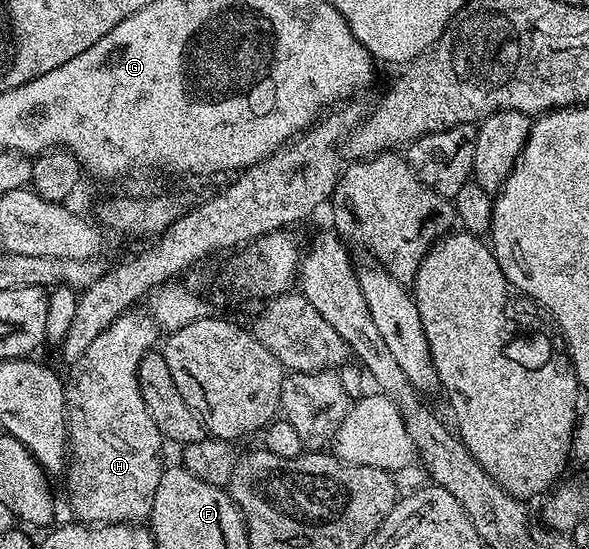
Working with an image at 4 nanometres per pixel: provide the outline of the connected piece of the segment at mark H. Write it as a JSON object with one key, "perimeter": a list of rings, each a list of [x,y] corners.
{"perimeter":[[[138,311],[121,313],[107,329],[100,331],[100,335],[96,335],[96,339],[92,339],[88,349],[69,366],[70,378],[67,376],[64,381],[66,386],[66,435],[68,438],[68,464],[64,470],[66,497],[70,500],[71,511],[78,516],[75,518],[82,523],[92,525],[124,525],[127,523],[145,522],[152,511],[152,499],[156,499],[156,487],[160,487],[160,475],[164,468],[164,462],[162,462],[164,438],[162,432],[156,427],[156,423],[152,423],[152,415],[148,415],[148,407],[144,407],[144,398],[140,396],[140,383],[138,382],[138,364],[143,355],[151,352],[159,344],[158,333],[160,334],[160,326],[149,312],[134,312]]]}

